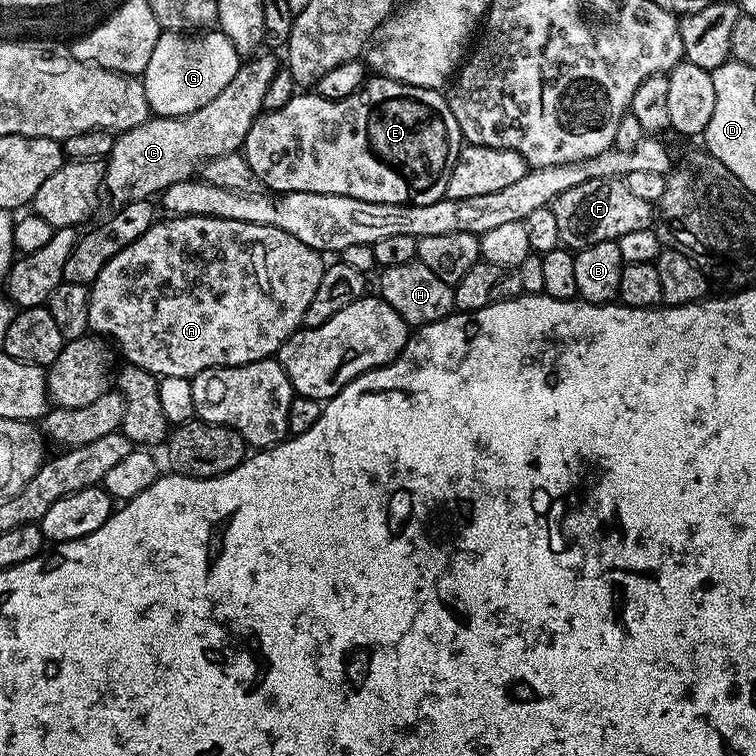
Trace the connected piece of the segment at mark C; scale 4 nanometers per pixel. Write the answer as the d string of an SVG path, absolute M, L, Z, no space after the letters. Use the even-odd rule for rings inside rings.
M256 54L245 59L240 65L238 74L234 74L234 78L230 78L226 90L222 90L222 94L218 94L218 98L206 102L206 106L185 116L156 116L130 130L119 133L112 152L107 156L104 164L103 191L107 195L109 192L116 199L117 205L126 204L130 200L147 200L163 192L166 186L170 186L174 182L182 182L195 177L198 169L208 161L243 149L244 139L250 126L265 111L266 90L269 89L270 82L278 71L275 58L264 55Z

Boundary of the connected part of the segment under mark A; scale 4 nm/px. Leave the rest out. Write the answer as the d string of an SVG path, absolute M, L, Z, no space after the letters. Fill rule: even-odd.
M173 216L161 219L152 224L138 242L126 246L98 274L98 278L90 285L90 314L88 315L89 329L101 338L107 338L125 357L127 363L138 366L142 370L152 373L159 378L162 376L197 376L204 368L229 368L242 366L255 360L267 360L273 354L279 353L292 333L303 325L306 306L314 298L314 290L318 290L318 282L322 282L322 274L326 267L321 253L310 246L298 242L290 234L278 230L274 226L258 226L250 222L237 220L223 220L213 216Z

